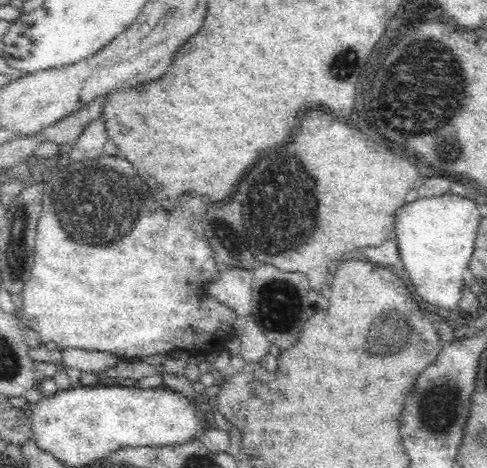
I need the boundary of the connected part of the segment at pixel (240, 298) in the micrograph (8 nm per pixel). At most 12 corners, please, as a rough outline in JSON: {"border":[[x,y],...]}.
{"border":[[223,270],[203,291],[236,316],[252,314],[252,272]]}

